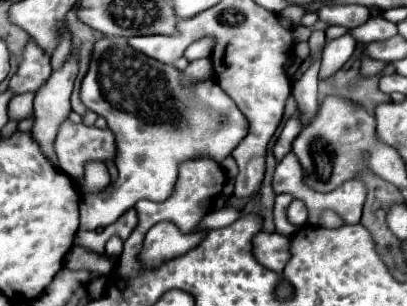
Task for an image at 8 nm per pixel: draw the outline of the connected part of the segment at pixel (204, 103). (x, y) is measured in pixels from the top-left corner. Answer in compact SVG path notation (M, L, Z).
M105 37L105 39L101 39L101 41L95 45L95 49L93 49L93 61L91 61L89 73L85 75L85 79L83 79L83 83L81 83L81 101L83 101L83 105L85 105L87 109L91 109L91 111L95 111L97 115L101 115L101 117L107 119L107 127L109 127L109 129L113 131L113 135L115 135L115 145L117 145L117 159L115 159L115 165L117 165L117 169L119 169L119 179L113 181L103 193L97 193L97 195L83 195L81 209L79 209L79 211L81 211L81 225L79 225L81 229L103 229L103 227L115 223L125 211L129 211L129 209L133 208L135 203L141 201L141 199L149 199L149 201L157 203L165 201L165 199L173 193L173 185L175 185L175 181L177 181L179 165L181 165L181 163L189 161L191 157L193 157L193 159L211 157L213 161L221 163L227 155L231 155L231 151L237 147L237 143L241 141L241 137L245 137L247 131L249 131L249 121L247 121L247 117L239 111L239 107L235 105L235 101L221 89L221 85L219 85L217 81L205 79L205 81L183 83L183 71L179 71L175 65L165 65L165 63L161 63L161 61L157 61L157 59L151 59L151 57L147 57L147 55L143 55L143 53L137 53L135 49L131 49L129 45L125 45L125 39L109 39L109 37Z

